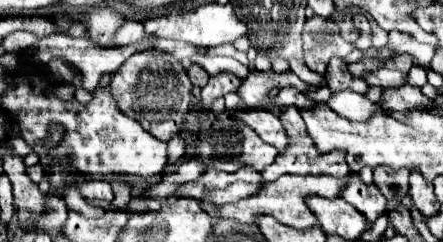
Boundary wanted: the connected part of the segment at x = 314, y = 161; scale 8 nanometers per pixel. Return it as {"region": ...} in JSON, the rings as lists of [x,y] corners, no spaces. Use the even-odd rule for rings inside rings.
{"region":[[[289,106],[287,110],[283,110],[279,114],[279,120],[285,128],[285,134],[289,138],[289,146],[285,148],[285,152],[279,152],[279,156],[275,158],[275,162],[271,166],[267,166],[261,176],[265,182],[273,182],[277,180],[279,176],[283,174],[301,174],[301,176],[307,176],[307,174],[327,174],[327,176],[335,176],[335,178],[345,178],[349,174],[349,166],[345,162],[345,154],[339,152],[339,150],[333,150],[329,154],[319,154],[311,142],[311,138],[307,136],[305,132],[305,124],[303,124],[303,118],[299,114],[299,110],[295,106]]]}

